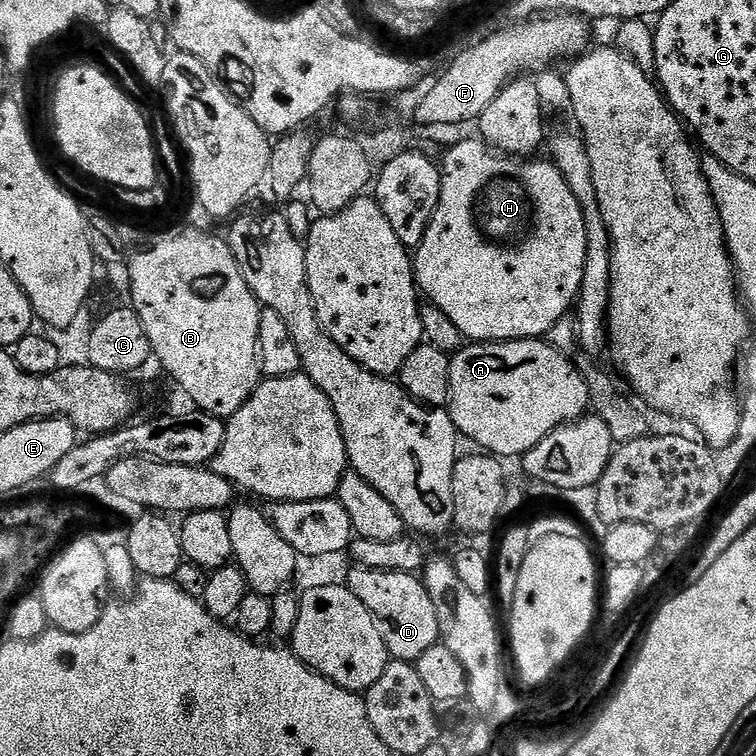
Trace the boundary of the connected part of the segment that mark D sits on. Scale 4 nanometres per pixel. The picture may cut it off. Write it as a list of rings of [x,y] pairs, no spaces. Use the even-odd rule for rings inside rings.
[[[352,566],[346,586],[376,619],[376,625],[392,660],[414,662],[422,658],[422,654],[425,650],[430,650],[430,646],[441,643],[438,613],[435,612],[434,602],[419,575]]]

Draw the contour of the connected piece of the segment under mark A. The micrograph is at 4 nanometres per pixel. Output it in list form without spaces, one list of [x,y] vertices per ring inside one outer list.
[[[543,339],[534,340],[497,340],[495,342],[468,342],[463,348],[459,348],[457,352],[451,353],[450,356],[450,398],[446,405],[446,410],[452,415],[452,421],[456,427],[457,433],[461,437],[464,436],[468,440],[473,440],[477,444],[477,449],[483,450],[485,453],[491,454],[497,458],[505,458],[504,456],[523,457],[534,446],[538,446],[538,442],[542,442],[542,438],[546,438],[551,432],[560,427],[561,424],[568,424],[571,420],[579,420],[581,416],[589,411],[588,391],[586,390],[586,382],[582,378],[582,374],[578,374],[575,363],[569,357],[563,356],[558,349],[553,348],[551,344]]]

